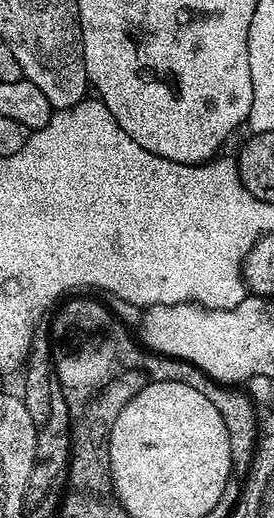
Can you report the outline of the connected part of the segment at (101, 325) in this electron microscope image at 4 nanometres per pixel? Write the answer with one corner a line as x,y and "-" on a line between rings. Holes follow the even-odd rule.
71,300
68,304
62,304
58,305
59,313
50,317
52,325
49,328
49,339
53,376
67,407
71,428
77,428
87,406
125,374
137,374
142,388
153,382
177,382
177,360
148,350
136,337
135,341
127,333
126,326
119,321
122,319
106,303
-
87,348
91,348
91,352
99,348
99,356
103,356
103,364
107,364
107,368
103,368
103,376
87,376
87,372
83,372
83,376
75,376
75,372
79,372
79,368
75,368
75,364
79,364
79,352
83,352
83,360
87,360

